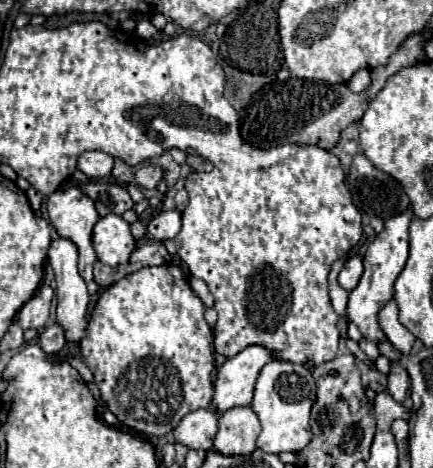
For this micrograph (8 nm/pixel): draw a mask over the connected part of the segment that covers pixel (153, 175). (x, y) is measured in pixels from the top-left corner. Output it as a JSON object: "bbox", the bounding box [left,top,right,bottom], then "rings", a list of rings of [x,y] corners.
{"bbox":[136,165,164,189],"rings":[[[146,165],[136,171],[136,183],[146,189],[156,189],[156,185],[164,179],[164,169],[158,165]]]}

